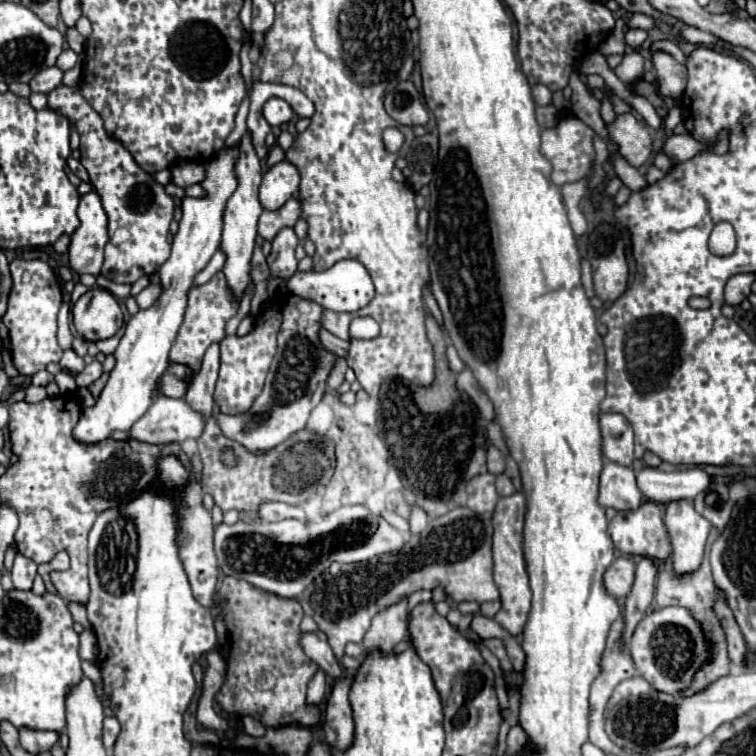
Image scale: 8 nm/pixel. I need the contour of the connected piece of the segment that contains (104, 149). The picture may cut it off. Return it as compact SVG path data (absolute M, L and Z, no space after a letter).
M59 86L49 94L49 108L57 114L69 116L81 134L81 164L89 172L89 180L95 192L101 196L103 208L109 216L109 238L113 238L117 228L129 230L129 240L123 244L105 246L105 262L101 274L113 282L133 284L141 276L155 272L171 252L169 244L169 224L173 220L173 198L165 192L161 184L153 180L151 174L143 172L133 156L123 148L121 142L107 136L101 116L87 104L79 88Z

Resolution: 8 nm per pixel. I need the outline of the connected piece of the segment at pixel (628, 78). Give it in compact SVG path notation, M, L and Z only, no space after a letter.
M629 52L623 56L623 62L615 68L617 78L621 78L627 84L633 84L643 78L643 58L639 52Z

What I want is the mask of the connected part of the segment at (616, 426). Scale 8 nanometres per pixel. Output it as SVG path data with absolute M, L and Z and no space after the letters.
M617 412L601 414L603 456L611 462L631 466L633 464L633 428L627 418Z

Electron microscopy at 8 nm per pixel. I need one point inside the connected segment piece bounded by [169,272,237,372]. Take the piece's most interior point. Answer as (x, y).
(210, 306)

